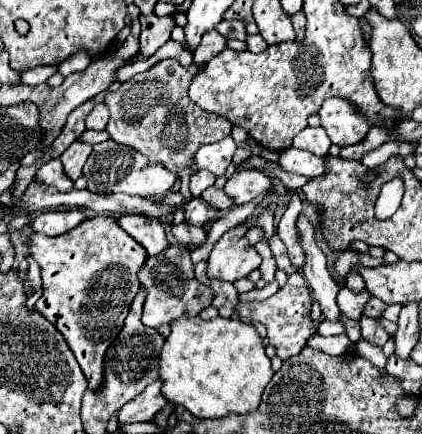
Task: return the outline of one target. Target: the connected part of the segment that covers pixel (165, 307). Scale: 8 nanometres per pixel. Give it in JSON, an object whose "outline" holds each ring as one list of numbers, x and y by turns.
{"outline":[[168,247,166,251,148,257,140,271,140,283,148,289,142,323,152,329,158,329,164,323,172,323,182,315,190,315,190,317,198,315,204,307,212,303,214,297,210,287,196,281,194,265,190,261,190,251,186,247]]}

